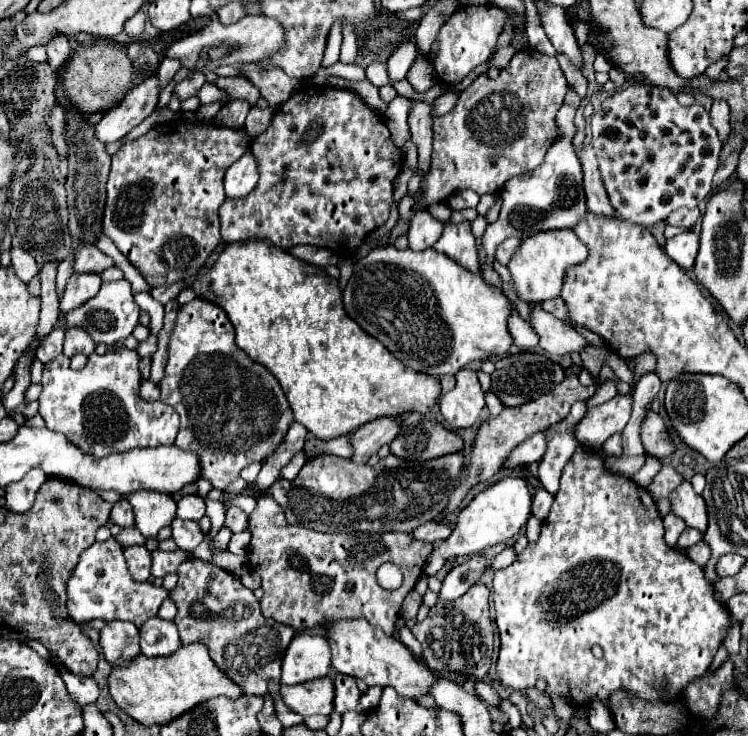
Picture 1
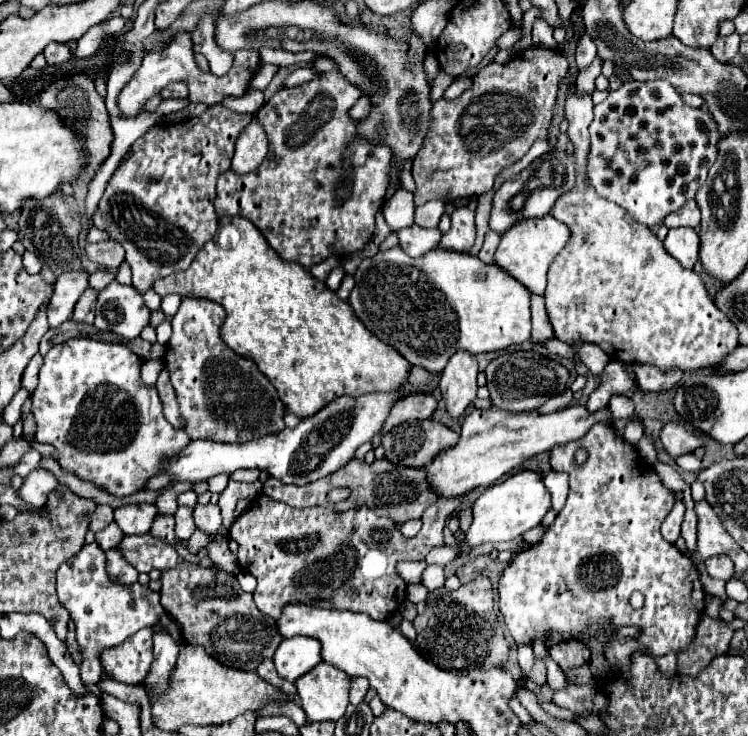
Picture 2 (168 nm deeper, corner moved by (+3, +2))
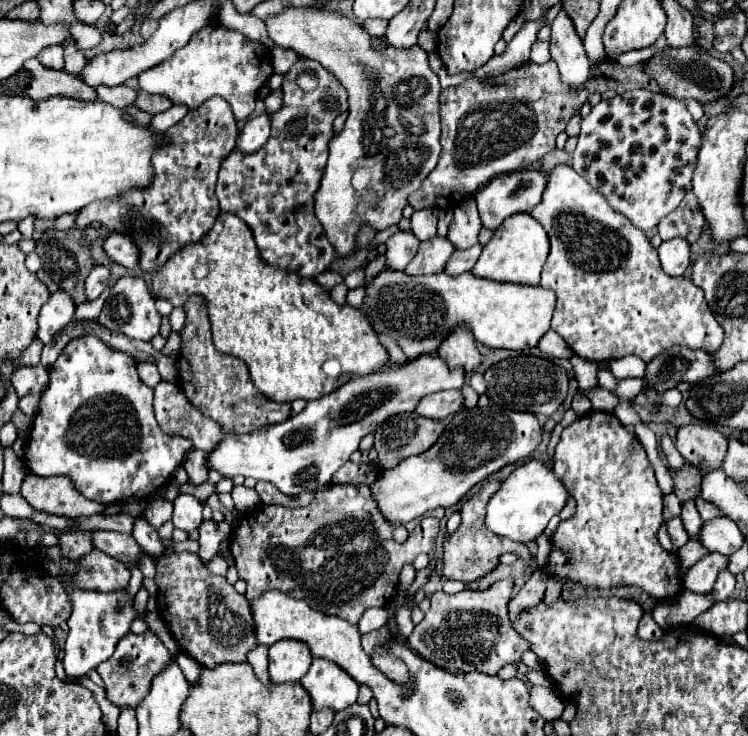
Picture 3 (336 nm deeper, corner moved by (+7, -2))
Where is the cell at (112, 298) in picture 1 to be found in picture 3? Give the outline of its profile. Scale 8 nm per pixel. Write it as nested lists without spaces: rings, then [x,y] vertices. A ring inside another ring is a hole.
[[[120,278],[110,292],[110,300],[104,304],[102,314],[98,318],[98,322],[102,326],[106,326],[108,330],[126,334],[128,338],[136,338],[136,340],[146,340],[150,342],[154,336],[158,336],[160,332],[160,324],[162,324],[162,316],[154,306],[154,296],[148,290],[144,278]]]

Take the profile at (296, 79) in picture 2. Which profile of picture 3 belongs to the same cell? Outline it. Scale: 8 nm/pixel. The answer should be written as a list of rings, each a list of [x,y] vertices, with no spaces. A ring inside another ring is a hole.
[[[282,90],[268,92],[268,96],[264,98],[264,104],[266,104],[268,114],[274,114],[278,108],[282,108]]]

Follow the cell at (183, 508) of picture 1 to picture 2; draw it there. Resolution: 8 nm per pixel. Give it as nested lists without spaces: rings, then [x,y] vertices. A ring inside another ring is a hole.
[[[196,504],[194,506],[194,522],[206,534],[216,534],[220,530],[220,506],[218,504]]]

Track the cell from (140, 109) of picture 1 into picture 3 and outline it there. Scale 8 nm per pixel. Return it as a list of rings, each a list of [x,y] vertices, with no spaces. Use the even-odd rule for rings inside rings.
[[[204,26],[202,30],[196,30],[190,42],[176,50],[166,62],[144,70],[140,74],[140,90],[146,90],[148,94],[160,94],[170,100],[182,98],[182,104],[188,110],[196,110],[208,98],[220,96],[232,106],[234,118],[244,120],[252,114],[258,92],[266,86],[274,72],[270,58],[270,50],[266,54],[262,44],[236,30],[228,30],[224,26]]]

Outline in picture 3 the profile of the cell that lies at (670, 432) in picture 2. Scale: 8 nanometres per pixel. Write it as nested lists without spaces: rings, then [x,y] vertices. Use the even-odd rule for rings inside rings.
[[[688,424],[678,430],[676,450],[688,464],[712,472],[724,462],[728,452],[728,438],[712,426]]]

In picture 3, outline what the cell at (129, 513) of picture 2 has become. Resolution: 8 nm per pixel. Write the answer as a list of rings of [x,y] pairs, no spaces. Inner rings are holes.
[[[140,516],[136,526],[134,526],[134,540],[138,542],[138,546],[150,554],[154,560],[158,560],[162,554],[164,554],[164,544],[162,544],[162,538],[158,536],[158,532]]]

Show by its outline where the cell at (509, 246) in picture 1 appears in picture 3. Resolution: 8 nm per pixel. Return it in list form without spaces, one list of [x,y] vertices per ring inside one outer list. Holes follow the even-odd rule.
[[[480,244],[468,248],[468,250],[454,250],[454,254],[450,256],[450,260],[446,262],[444,272],[446,274],[452,274],[452,276],[454,274],[462,274],[462,272],[470,272],[472,266],[476,264],[480,252],[482,252],[482,246]]]

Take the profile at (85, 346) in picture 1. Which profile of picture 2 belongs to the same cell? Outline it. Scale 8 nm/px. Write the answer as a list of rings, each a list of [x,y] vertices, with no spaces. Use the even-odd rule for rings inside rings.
[[[88,288],[82,298],[76,302],[76,308],[74,308],[74,314],[72,314],[72,320],[74,322],[82,322],[82,324],[92,324],[94,322],[94,302],[96,302],[96,290]]]

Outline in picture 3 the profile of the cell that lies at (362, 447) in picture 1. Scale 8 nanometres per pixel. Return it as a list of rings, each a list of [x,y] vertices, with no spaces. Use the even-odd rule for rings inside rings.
[[[446,390],[446,392],[438,392],[438,394],[430,394],[430,396],[422,398],[416,412],[426,418],[444,420],[446,416],[456,414],[462,408],[464,408],[462,392],[460,390]]]

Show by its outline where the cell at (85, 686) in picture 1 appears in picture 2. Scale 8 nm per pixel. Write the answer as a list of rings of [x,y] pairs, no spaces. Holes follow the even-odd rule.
[[[96,542],[86,544],[74,558],[58,568],[58,600],[76,624],[76,640],[84,650],[84,662],[80,664],[84,684],[98,684],[100,680],[100,650],[122,644],[142,628],[152,628],[164,612],[160,594],[148,586],[138,582],[118,584],[110,580],[106,572],[106,554]]]

